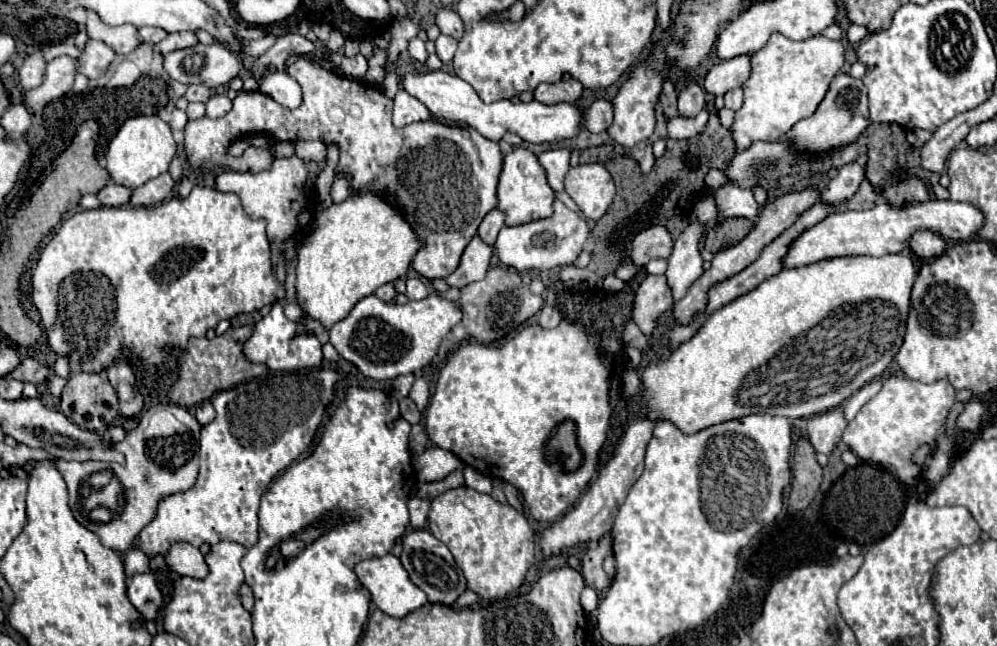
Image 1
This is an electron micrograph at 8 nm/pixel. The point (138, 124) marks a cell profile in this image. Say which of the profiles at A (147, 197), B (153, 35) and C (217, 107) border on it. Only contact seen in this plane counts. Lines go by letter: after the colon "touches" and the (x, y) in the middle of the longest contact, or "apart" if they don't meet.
A: touches (150, 179)
B: apart
C: apart

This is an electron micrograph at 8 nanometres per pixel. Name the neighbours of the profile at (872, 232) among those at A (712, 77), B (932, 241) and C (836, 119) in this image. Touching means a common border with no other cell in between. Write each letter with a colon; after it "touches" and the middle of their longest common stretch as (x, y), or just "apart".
A: apart
B: touches (927, 229)
C: apart

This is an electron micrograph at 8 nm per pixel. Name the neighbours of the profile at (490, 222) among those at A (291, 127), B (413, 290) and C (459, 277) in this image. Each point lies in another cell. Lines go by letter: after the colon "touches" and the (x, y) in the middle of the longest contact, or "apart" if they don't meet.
A: touches (484, 217)
B: apart
C: touches (484, 240)

